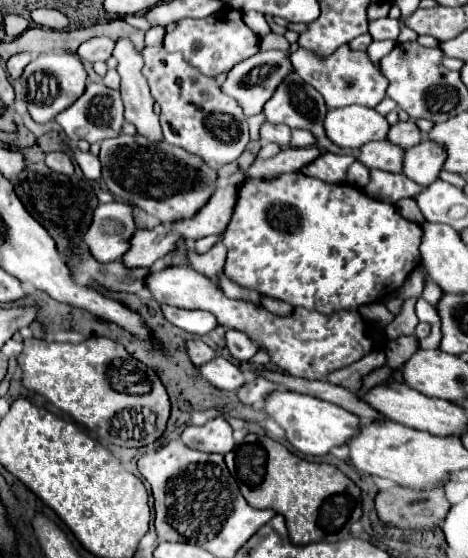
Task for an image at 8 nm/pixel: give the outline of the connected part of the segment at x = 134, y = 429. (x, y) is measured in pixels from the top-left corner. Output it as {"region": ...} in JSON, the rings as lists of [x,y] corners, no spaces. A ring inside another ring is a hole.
{"region":[[[26,338],[18,364],[22,368],[24,388],[42,394],[100,440],[140,448],[160,438],[166,430],[170,400],[158,374],[110,338],[90,338],[80,344]]]}

